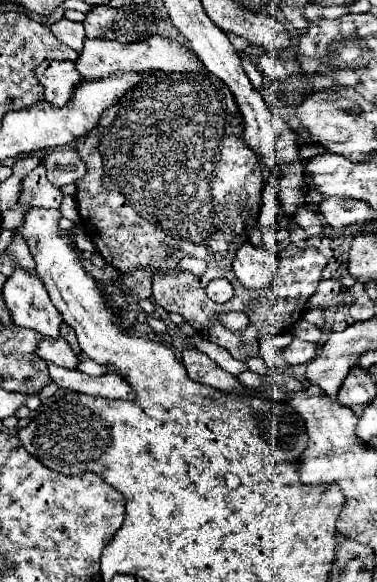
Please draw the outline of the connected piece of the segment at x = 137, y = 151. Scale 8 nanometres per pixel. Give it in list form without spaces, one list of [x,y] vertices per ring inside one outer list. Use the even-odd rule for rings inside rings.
[[[151,72],[151,74],[145,74],[145,78],[141,78],[139,84],[135,84],[131,90],[127,90],[119,102],[115,102],[113,106],[109,106],[109,108],[103,112],[99,124],[97,124],[93,130],[89,130],[89,134],[83,138],[83,142],[79,142],[79,144],[75,146],[75,150],[77,150],[77,154],[81,156],[81,160],[87,164],[87,176],[85,176],[83,180],[77,180],[77,182],[75,182],[75,186],[77,186],[75,200],[77,200],[77,210],[79,210],[79,216],[81,216],[81,226],[83,226],[85,234],[91,238],[91,242],[97,246],[97,250],[101,252],[101,256],[107,260],[107,264],[115,266],[115,268],[121,270],[123,274],[133,274],[133,272],[135,272],[137,268],[141,268],[141,266],[173,268],[173,266],[177,266],[179,260],[185,258],[185,256],[193,256],[193,258],[205,260],[205,262],[207,262],[207,272],[205,272],[203,276],[199,276],[199,278],[193,276],[193,274],[187,274],[187,272],[167,272],[167,274],[155,276],[155,278],[153,278],[153,300],[155,300],[159,306],[163,306],[167,312],[177,312],[177,314],[181,314],[181,316],[185,318],[185,321],[191,324],[199,334],[203,334],[203,336],[205,336],[207,340],[211,340],[213,344],[217,344],[217,346],[229,350],[229,354],[231,354],[233,358],[247,360],[249,356],[259,356],[259,346],[257,346],[257,342],[259,342],[259,338],[265,336],[265,318],[263,318],[263,316],[257,316],[255,312],[251,312],[251,306],[249,306],[249,302],[251,302],[249,290],[245,290],[245,288],[237,282],[237,278],[235,278],[235,274],[233,274],[233,270],[231,270],[231,262],[233,262],[233,258],[235,258],[235,248],[239,248],[239,246],[243,246],[245,242],[249,242],[249,234],[251,234],[251,230],[257,226],[259,212],[261,212],[259,208],[261,208],[263,172],[261,172],[261,166],[259,166],[257,156],[255,156],[253,150],[249,150],[249,148],[245,146],[245,142],[243,142],[243,116],[241,116],[237,104],[233,104],[233,94],[231,94],[231,90],[229,90],[219,78],[215,78],[213,74],[207,74],[207,72]],[[213,278],[227,278],[227,280],[233,284],[235,296],[233,296],[231,302],[227,302],[227,304],[215,304],[215,302],[211,302],[211,300],[207,298],[205,288],[207,288],[207,284],[209,284]],[[197,298],[201,298],[201,302],[205,302],[205,306],[197,306]],[[227,310],[241,310],[241,312],[249,314],[249,318],[251,318],[249,326],[247,326],[245,330],[241,330],[241,332],[229,332],[227,328],[217,326],[219,322],[217,322],[215,316],[217,316],[219,312],[227,312]]]

